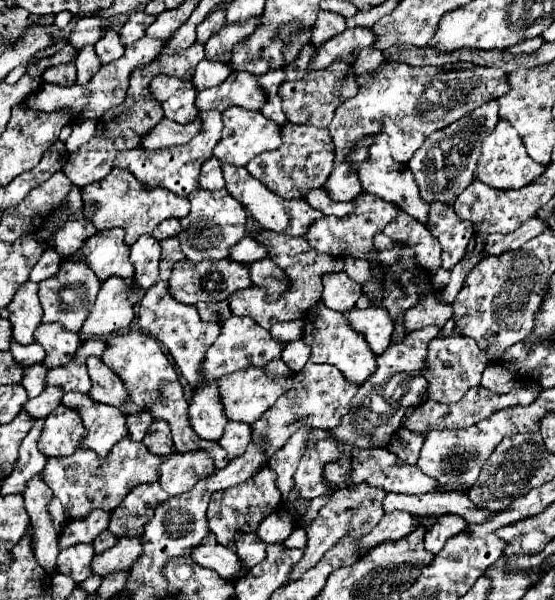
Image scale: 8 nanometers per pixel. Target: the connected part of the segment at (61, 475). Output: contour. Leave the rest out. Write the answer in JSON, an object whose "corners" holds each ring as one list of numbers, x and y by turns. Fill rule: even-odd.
{"corners":[[123,438,107,460,99,460,99,456,87,450,75,450,75,454,65,458,49,458,43,470,43,480,53,490,53,494,63,502,63,508,69,518,83,518,95,508,103,508,107,512,115,510,123,498,139,484,157,482,157,468,161,464,161,456,149,454,143,442,133,442,131,438]]}

